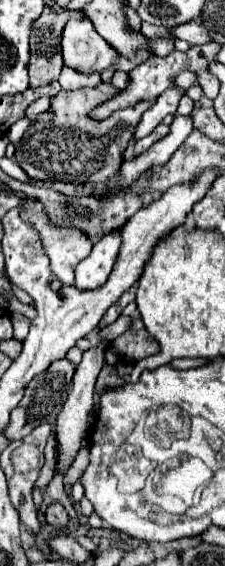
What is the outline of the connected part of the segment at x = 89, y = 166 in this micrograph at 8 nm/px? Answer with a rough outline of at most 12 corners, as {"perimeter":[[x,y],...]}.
{"perimeter":[[60,90],[16,144],[32,180],[104,182],[152,106],[90,110],[120,90]]}

